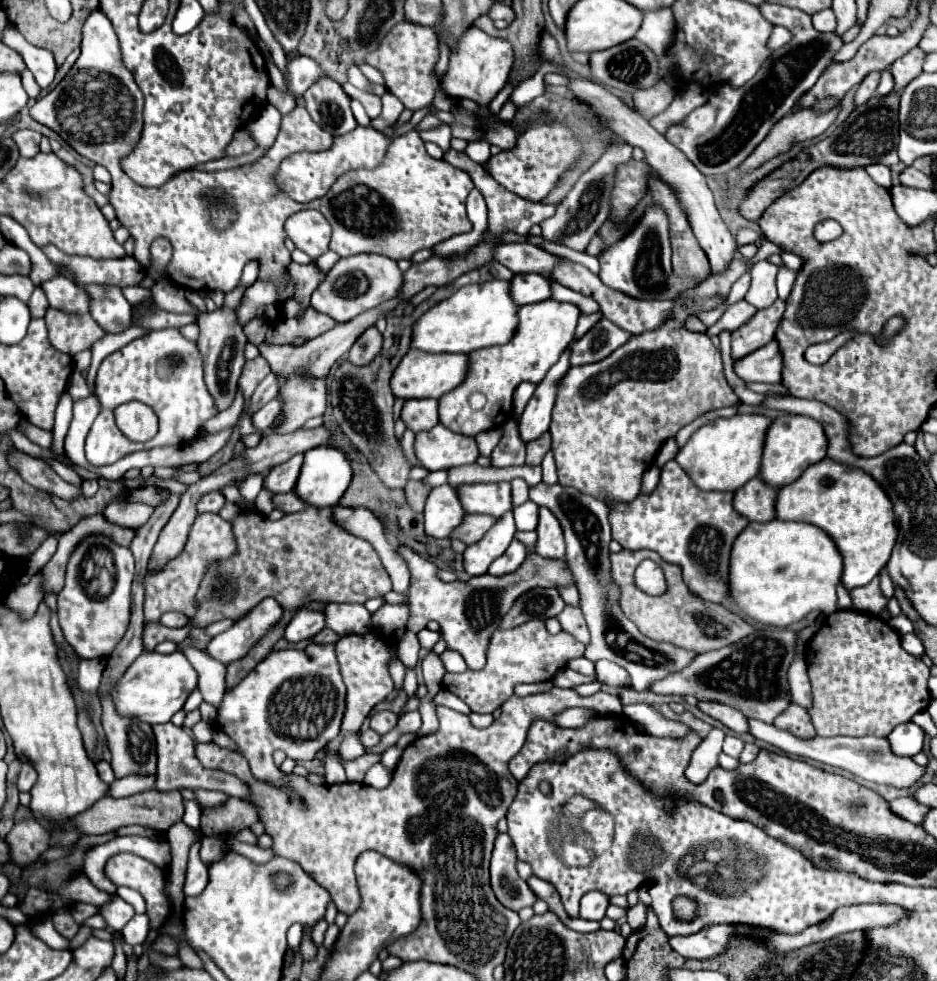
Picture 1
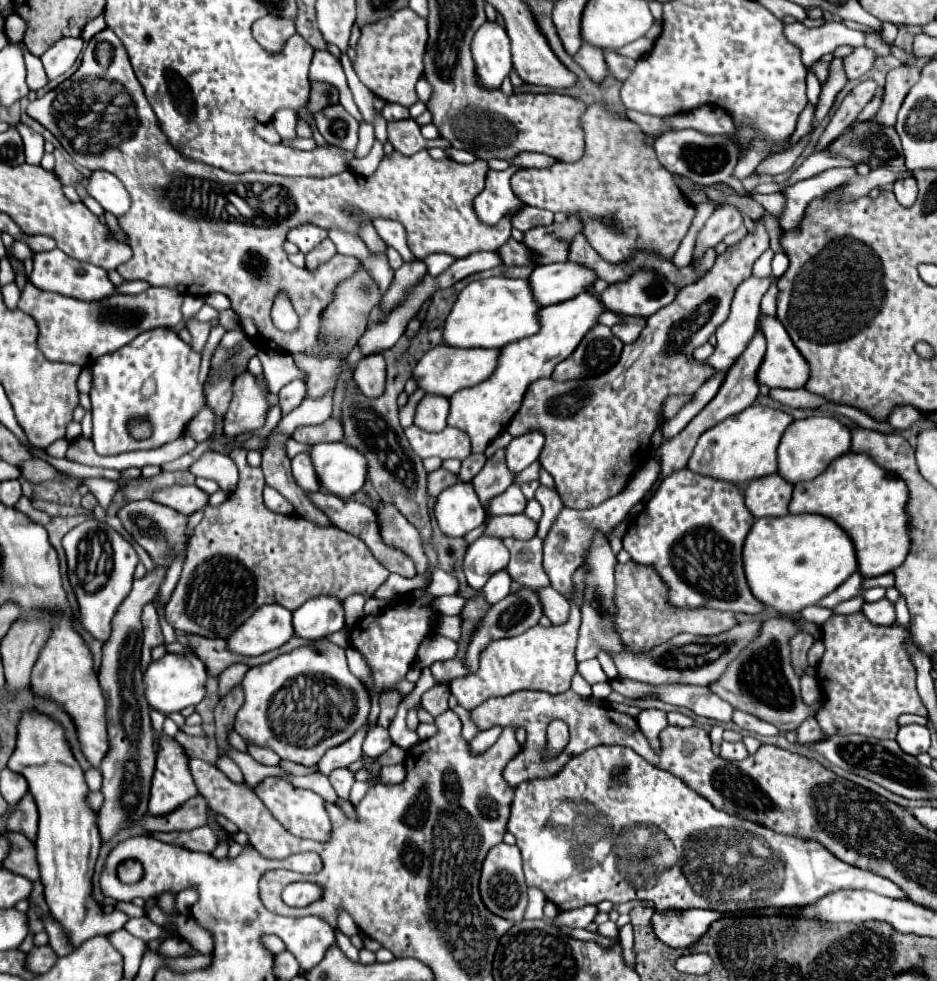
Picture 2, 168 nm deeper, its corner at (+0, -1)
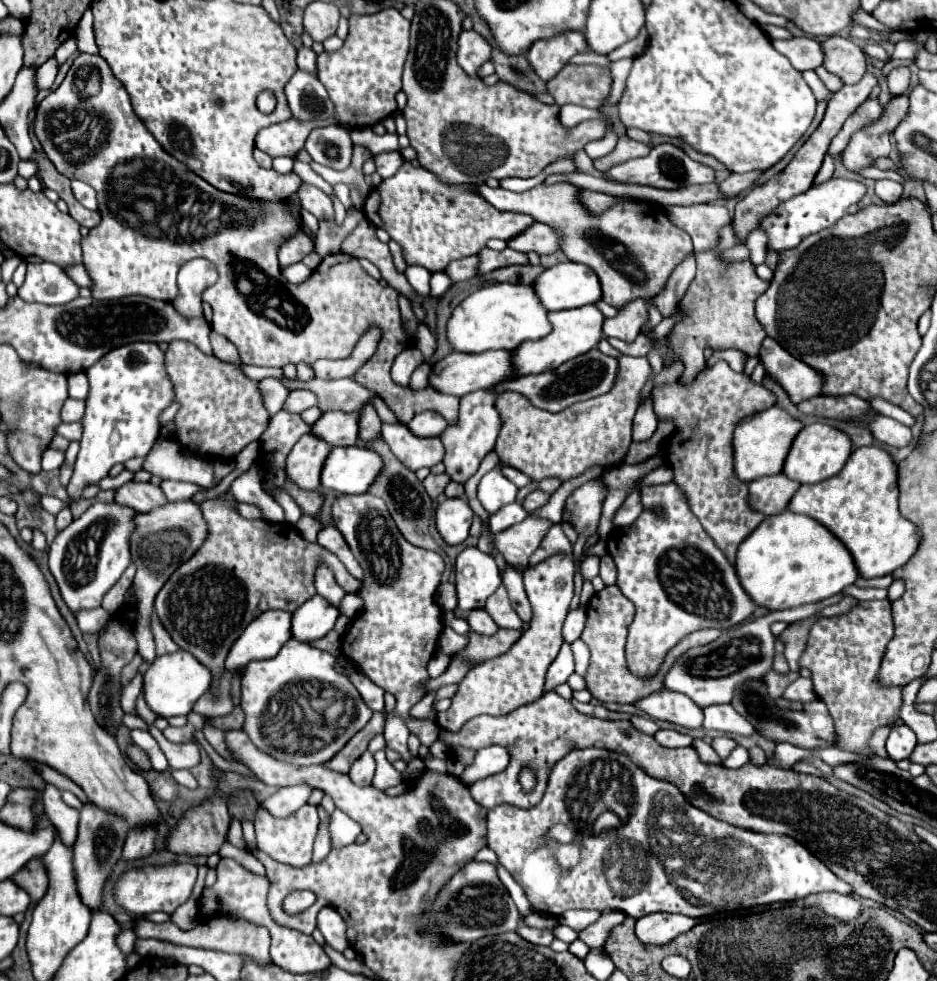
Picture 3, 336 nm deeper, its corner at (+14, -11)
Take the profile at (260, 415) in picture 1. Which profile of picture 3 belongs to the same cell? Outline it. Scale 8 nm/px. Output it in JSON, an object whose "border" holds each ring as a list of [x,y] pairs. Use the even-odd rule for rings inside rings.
{"border":[[[298,389],[298,391],[290,391],[282,409],[290,411],[290,413],[302,413],[304,409],[308,409],[312,405],[316,405],[316,395],[312,391]]]}

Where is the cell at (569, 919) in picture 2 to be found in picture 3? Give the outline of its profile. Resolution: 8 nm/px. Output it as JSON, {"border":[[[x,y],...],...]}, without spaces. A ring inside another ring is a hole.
{"border":[[[518,925],[516,931],[520,933],[520,937],[524,937],[526,941],[530,941],[534,945],[550,945],[556,939],[552,929],[534,929],[528,925]]]}

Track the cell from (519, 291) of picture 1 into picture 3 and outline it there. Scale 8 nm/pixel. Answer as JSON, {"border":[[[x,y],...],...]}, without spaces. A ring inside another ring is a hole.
{"border":[[[572,261],[544,269],[532,287],[546,311],[574,309],[600,299],[600,281],[596,273]]]}

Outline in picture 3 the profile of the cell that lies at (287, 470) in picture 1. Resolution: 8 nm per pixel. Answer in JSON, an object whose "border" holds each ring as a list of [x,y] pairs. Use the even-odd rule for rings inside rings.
{"border":[[[310,433],[300,437],[286,459],[286,475],[304,491],[316,491],[320,487],[320,465],[328,455],[328,445]]]}

